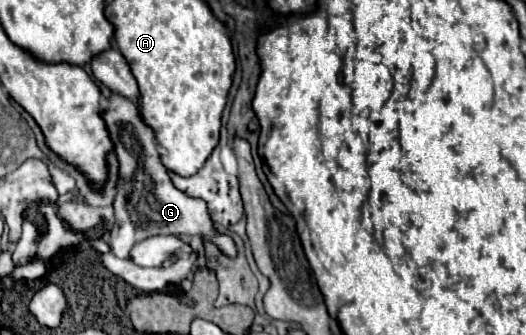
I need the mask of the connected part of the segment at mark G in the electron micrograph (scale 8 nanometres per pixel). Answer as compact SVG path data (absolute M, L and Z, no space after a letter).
M112 93L108 97L108 107L102 111L106 129L110 131L110 139L114 143L114 153L118 157L118 187L114 197L114 215L116 215L116 231L112 231L110 253L120 259L128 259L134 243L152 237L152 235L202 235L210 237L226 255L234 255L234 241L228 235L218 235L212 229L212 219L206 211L206 203L202 199L194 199L178 191L166 167L160 163L160 151L150 127L146 127L140 119L138 107L134 101Z

